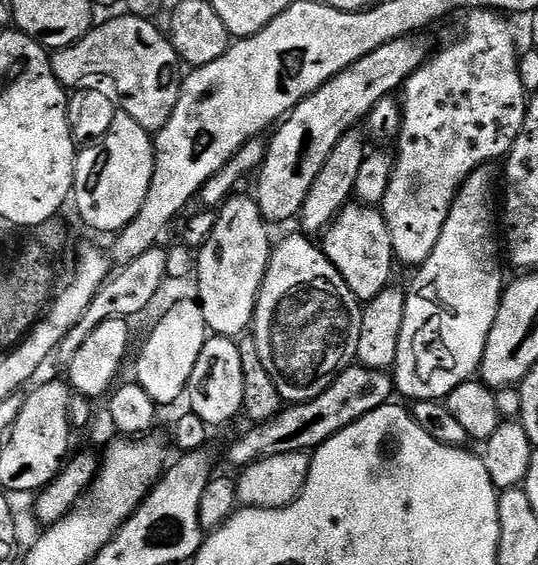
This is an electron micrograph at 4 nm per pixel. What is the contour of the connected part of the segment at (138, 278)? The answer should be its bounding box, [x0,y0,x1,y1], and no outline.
[57,248,168,364]

